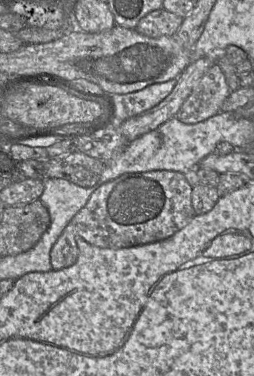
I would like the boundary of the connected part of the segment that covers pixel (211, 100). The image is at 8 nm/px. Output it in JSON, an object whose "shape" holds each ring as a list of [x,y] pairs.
{"shape":[[[213,64],[193,88],[176,117],[185,124],[205,121],[221,111],[229,94],[230,89],[221,68]]]}

